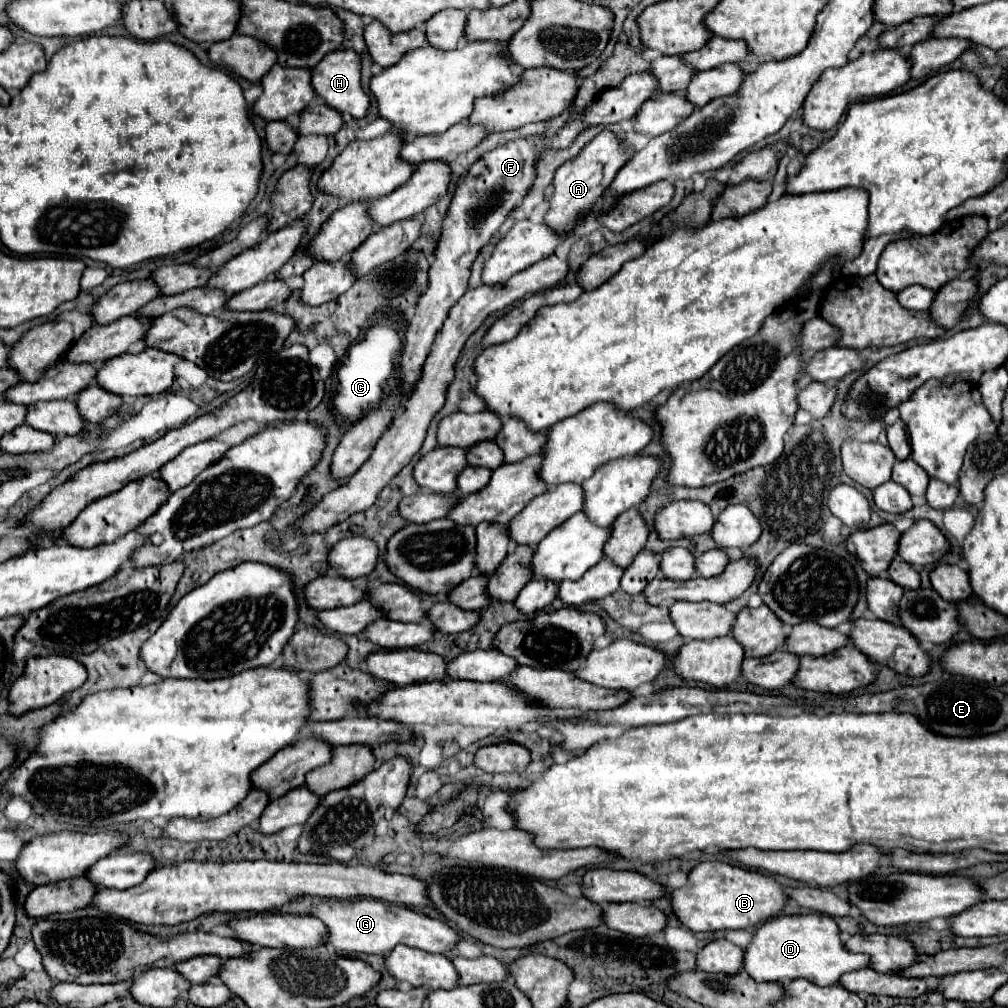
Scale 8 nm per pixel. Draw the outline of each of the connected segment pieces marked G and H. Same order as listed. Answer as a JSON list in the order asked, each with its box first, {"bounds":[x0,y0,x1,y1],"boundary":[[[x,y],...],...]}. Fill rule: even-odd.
[{"bounds":[314,900,460,954],"boundary":[[[358,900],[358,902],[322,902],[316,906],[314,916],[320,918],[328,928],[328,944],[346,954],[364,952],[364,954],[382,954],[392,952],[394,946],[406,944],[412,948],[420,948],[432,954],[448,954],[454,952],[460,936],[458,932],[438,918],[430,918],[422,912],[416,912],[406,906],[396,906],[380,900]]]},{"bounds":[312,50,370,118],"boundary":[[[336,50],[324,56],[324,60],[312,68],[312,86],[320,98],[326,100],[328,106],[340,110],[342,114],[350,114],[354,118],[364,118],[370,108],[370,98],[362,88],[362,72],[360,72],[360,58],[356,52]]]}]

